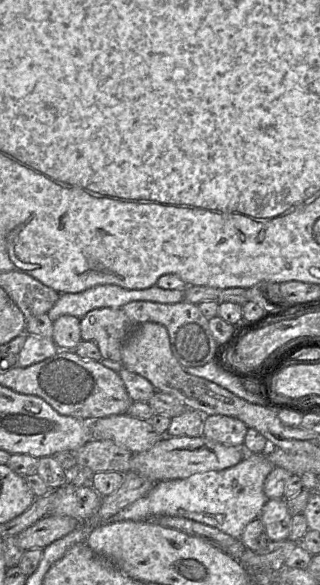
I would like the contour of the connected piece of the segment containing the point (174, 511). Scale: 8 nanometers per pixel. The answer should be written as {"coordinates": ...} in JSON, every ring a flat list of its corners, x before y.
{"coordinates":[[252,453,247,454,238,464,224,470,157,482,146,496,113,515,110,522,148,521,160,516,182,517,215,527,239,539,247,524,259,518,268,500,264,493,264,481,274,468,275,465,264,453]]}

